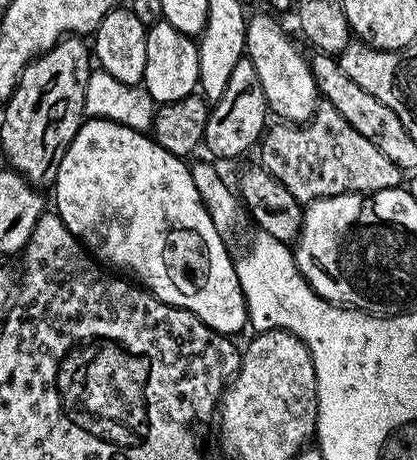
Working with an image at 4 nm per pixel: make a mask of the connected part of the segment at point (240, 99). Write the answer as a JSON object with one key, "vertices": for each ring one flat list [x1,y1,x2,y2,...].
{"vertices":[[249,58,236,62,232,75,228,77,228,86,220,98,213,101,204,126,204,148,211,152,211,157,219,156,222,160,234,160,242,156,250,147,261,141,268,127,268,109,264,98,264,86,260,86,260,77,256,75,256,66]]}

